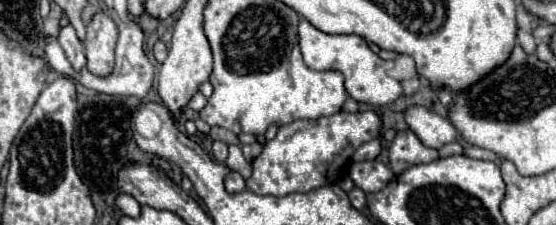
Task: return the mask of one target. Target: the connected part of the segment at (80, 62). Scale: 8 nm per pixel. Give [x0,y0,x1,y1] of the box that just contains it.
[58,24,86,70]

